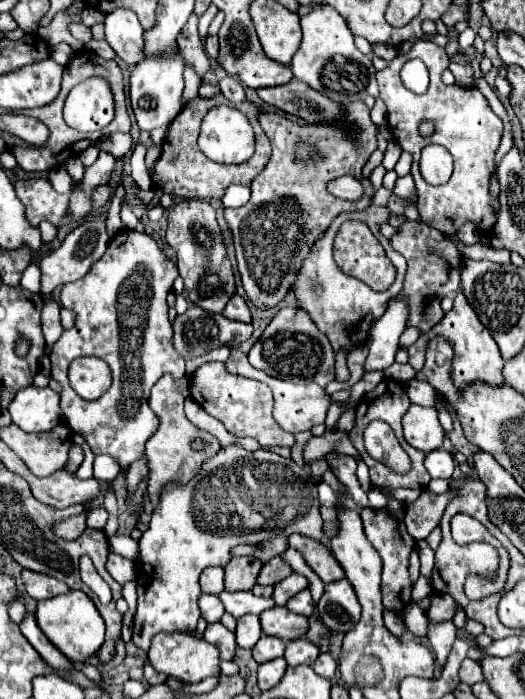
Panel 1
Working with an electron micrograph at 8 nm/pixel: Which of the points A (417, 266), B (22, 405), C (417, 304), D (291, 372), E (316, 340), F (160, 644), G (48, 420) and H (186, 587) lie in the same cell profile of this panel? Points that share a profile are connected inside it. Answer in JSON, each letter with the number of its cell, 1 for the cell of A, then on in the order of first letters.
{"A":1,"B":2,"C":1,"D":3,"E":3,"F":4,"G":2,"H":5}

